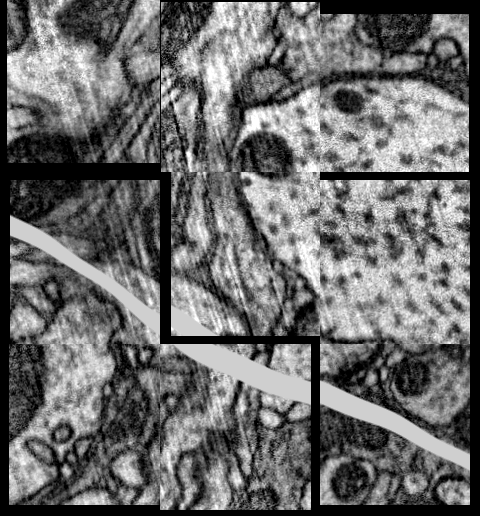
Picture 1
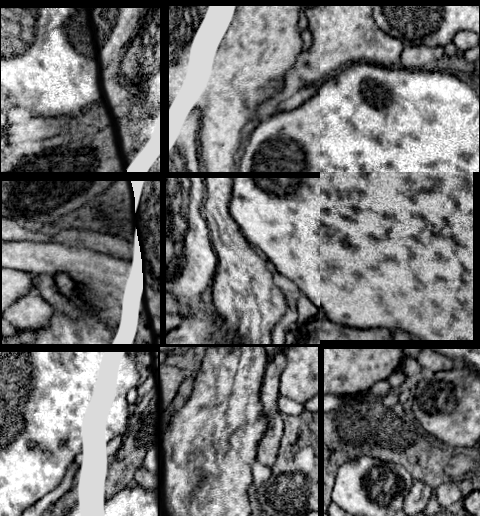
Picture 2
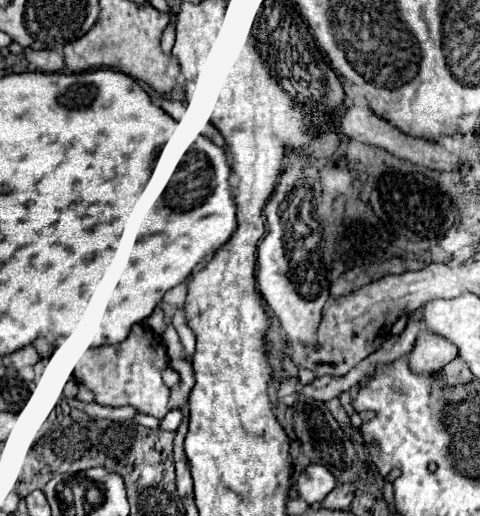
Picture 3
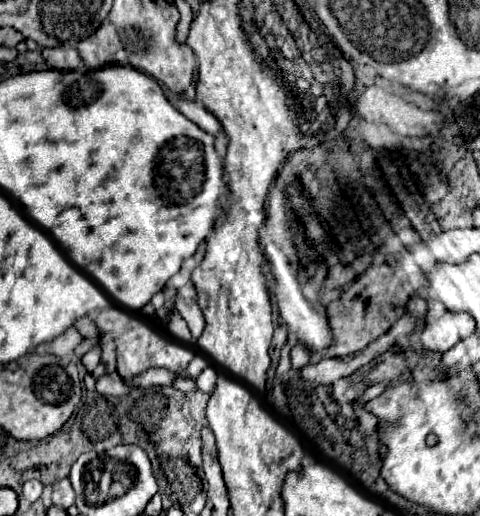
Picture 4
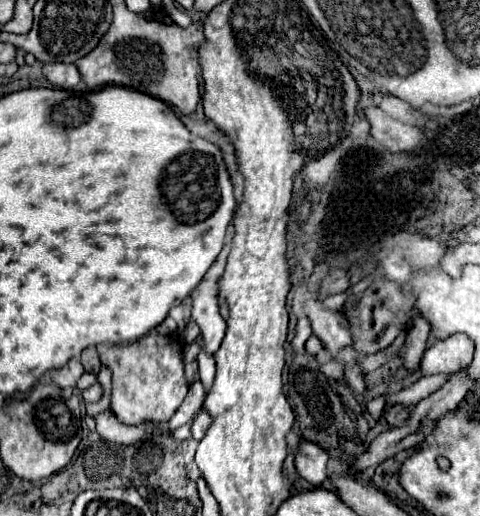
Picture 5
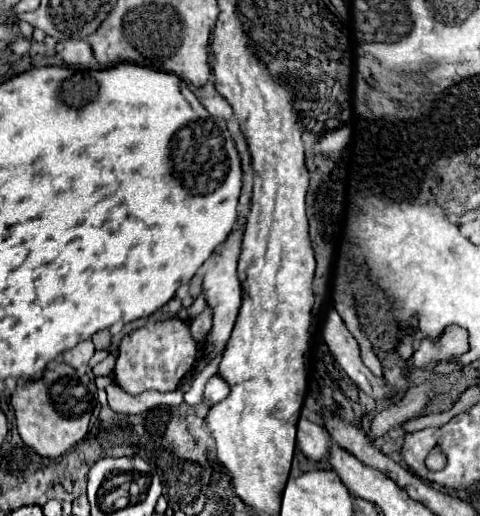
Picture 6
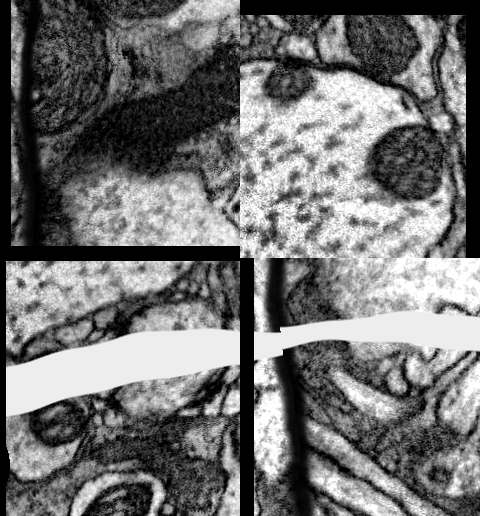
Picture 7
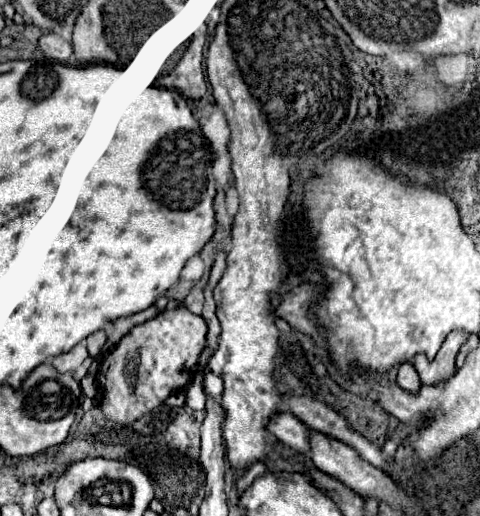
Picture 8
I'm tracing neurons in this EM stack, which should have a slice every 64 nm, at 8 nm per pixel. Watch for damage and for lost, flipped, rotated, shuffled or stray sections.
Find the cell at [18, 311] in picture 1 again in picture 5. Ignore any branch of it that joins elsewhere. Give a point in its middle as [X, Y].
[456, 353]

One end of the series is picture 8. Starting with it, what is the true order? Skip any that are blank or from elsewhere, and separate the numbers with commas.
8, 7, 6, 5, 4, 3, 2, 1

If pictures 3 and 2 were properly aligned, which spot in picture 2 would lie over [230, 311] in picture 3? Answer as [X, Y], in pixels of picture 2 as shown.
[240, 296]

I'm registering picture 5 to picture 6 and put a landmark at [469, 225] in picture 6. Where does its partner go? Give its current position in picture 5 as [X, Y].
[459, 243]

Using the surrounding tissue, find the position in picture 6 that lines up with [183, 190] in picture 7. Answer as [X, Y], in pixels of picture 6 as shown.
[433, 214]

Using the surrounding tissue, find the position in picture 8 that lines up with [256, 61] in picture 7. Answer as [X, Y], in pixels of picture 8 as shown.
[16, 62]

